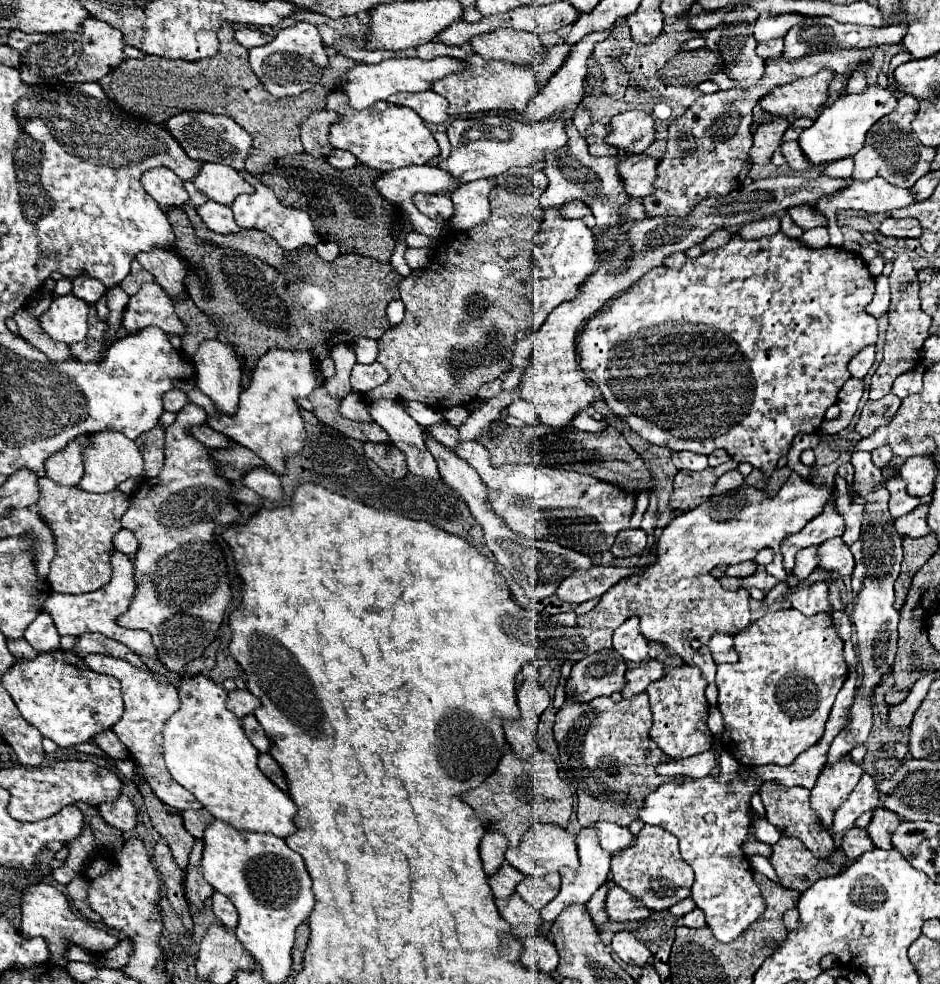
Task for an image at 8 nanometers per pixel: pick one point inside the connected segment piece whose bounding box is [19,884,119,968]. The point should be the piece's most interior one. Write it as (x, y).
(45, 912)

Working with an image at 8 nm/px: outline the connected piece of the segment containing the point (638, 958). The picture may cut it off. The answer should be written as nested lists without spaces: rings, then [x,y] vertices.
[[[617,932],[613,936],[613,950],[615,954],[625,962],[625,964],[635,964],[635,966],[645,966],[651,958],[651,952],[647,950],[645,944],[641,944],[631,932]]]

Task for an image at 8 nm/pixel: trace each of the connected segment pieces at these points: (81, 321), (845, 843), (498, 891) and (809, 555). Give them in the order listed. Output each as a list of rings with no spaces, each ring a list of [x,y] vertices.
[[[73,294],[55,296],[45,316],[41,316],[41,328],[59,342],[75,344],[87,336],[87,312],[89,304]]]
[[[851,828],[843,838],[841,838],[841,850],[845,852],[845,856],[853,862],[857,860],[863,852],[869,852],[873,850],[873,842],[867,834],[867,830],[861,830],[861,828]]]
[[[503,864],[495,874],[493,878],[489,878],[489,886],[493,890],[493,896],[499,898],[499,900],[509,900],[509,896],[515,892],[517,884],[523,880],[525,876],[513,868],[511,864]]]
[[[803,548],[797,554],[793,574],[797,574],[799,580],[805,580],[815,568],[817,568],[817,552],[815,552],[815,548]]]

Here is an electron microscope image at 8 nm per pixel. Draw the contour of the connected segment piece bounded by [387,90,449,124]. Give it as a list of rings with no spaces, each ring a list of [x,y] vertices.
[[[433,90],[419,92],[419,94],[395,94],[387,100],[399,106],[413,108],[425,122],[431,122],[431,124],[445,124],[449,120],[449,114],[447,114],[449,102]]]

